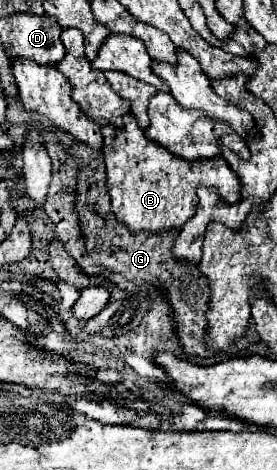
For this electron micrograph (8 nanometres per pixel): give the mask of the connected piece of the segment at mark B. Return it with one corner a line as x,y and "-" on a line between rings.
132,113
124,117
124,127
104,125
102,137
108,173
106,185
112,197
112,209
130,231
144,229
160,233
182,227
196,213
198,185
214,185
228,203
238,203
240,199
240,179
224,159
204,159
204,163
184,163
184,159
174,159
164,147
156,147
156,143
146,139

